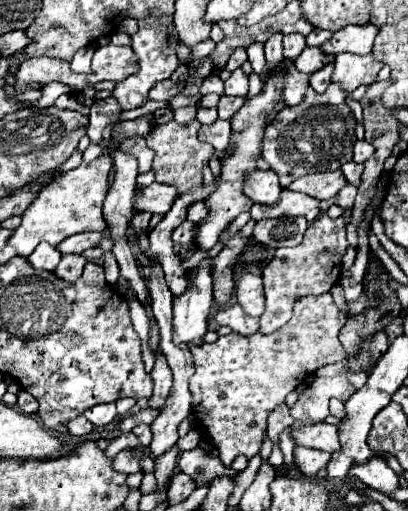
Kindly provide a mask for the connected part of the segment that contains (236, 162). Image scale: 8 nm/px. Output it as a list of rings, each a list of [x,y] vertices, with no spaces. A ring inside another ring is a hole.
[[[284,63],[278,65],[278,69],[266,79],[262,91],[248,99],[244,103],[244,107],[232,117],[232,139],[234,139],[234,149],[230,153],[230,157],[226,157],[222,161],[222,181],[218,185],[218,189],[206,199],[206,205],[208,205],[208,219],[206,223],[202,225],[200,229],[200,235],[198,235],[198,247],[200,249],[210,249],[216,241],[218,241],[218,235],[226,229],[226,225],[238,217],[242,211],[250,211],[252,207],[252,201],[242,193],[242,187],[244,187],[244,175],[248,171],[254,171],[256,169],[256,159],[260,159],[260,143],[262,143],[262,137],[264,137],[264,129],[268,125],[268,119],[266,115],[272,113],[272,109],[276,107],[276,103],[282,101],[282,85],[284,85]]]

